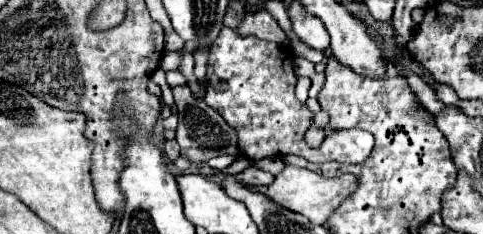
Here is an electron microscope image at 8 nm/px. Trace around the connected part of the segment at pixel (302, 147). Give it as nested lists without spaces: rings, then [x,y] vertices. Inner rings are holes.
[[[225,26],[217,44],[211,46],[205,102],[217,110],[231,128],[235,128],[239,150],[251,160],[297,154],[313,164],[323,164],[327,160],[343,164],[365,162],[373,150],[373,136],[365,130],[334,132],[317,148],[305,144],[303,134],[311,126],[313,114],[295,98],[297,76],[293,69],[293,55],[288,50],[275,42],[259,40],[257,36],[241,36],[235,28]]]

